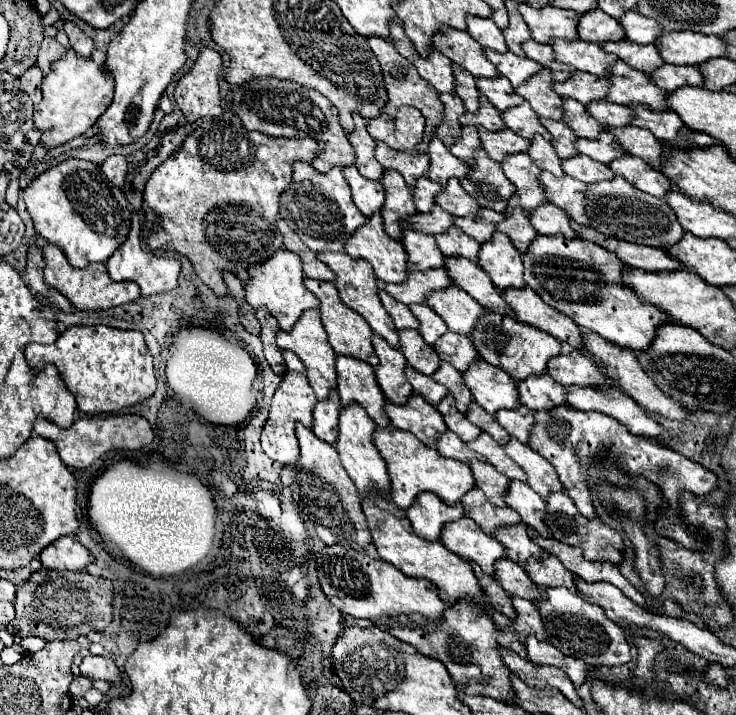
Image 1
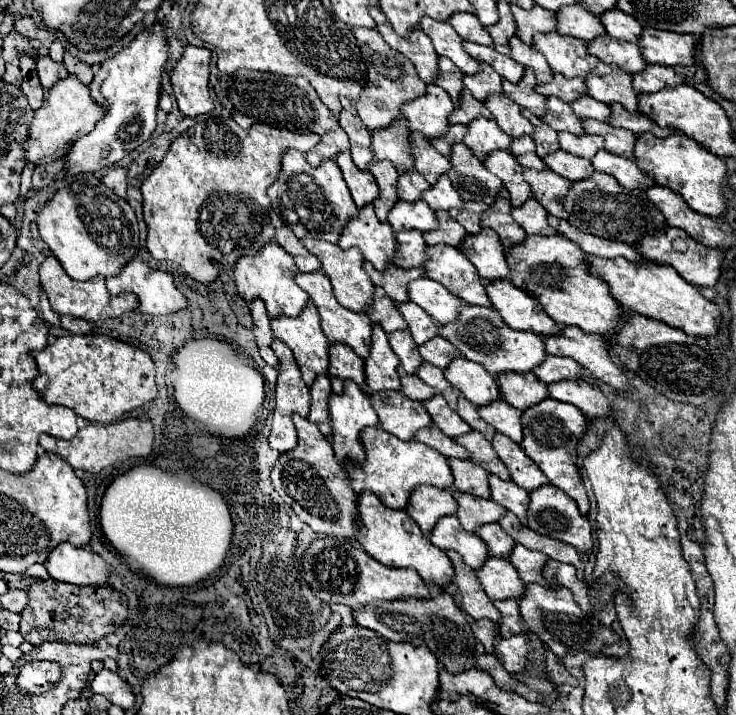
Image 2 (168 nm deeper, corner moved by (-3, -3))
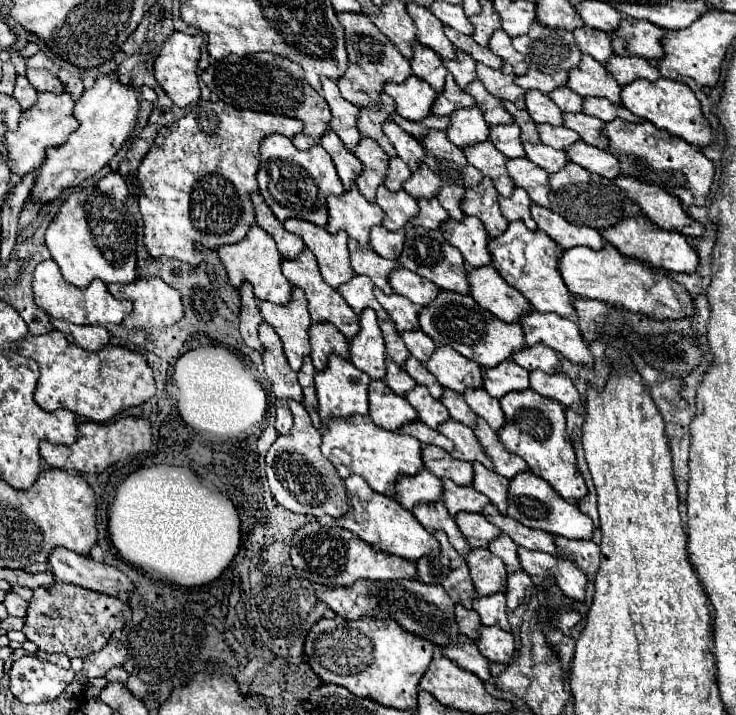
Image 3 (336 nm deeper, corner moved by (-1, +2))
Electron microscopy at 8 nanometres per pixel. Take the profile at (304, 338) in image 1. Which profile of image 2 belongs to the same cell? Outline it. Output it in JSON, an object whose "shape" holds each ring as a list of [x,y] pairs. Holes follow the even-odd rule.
{"shape":[[[309,301],[303,309],[303,313],[299,317],[275,317],[271,319],[271,327],[273,327],[273,335],[287,343],[297,359],[297,365],[303,373],[303,379],[305,379],[305,385],[311,387],[315,377],[317,375],[327,375],[327,369],[329,369],[329,341],[321,329],[321,323],[319,323],[319,313],[317,313],[317,307],[313,301]]]}

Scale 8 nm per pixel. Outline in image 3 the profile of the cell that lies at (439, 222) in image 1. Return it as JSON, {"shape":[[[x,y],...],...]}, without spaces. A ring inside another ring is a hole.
{"shape":[[[385,186],[377,188],[377,204],[385,212],[385,220],[381,222],[387,230],[399,230],[405,226],[405,222],[413,216],[417,216],[417,200],[405,190],[389,192]]]}

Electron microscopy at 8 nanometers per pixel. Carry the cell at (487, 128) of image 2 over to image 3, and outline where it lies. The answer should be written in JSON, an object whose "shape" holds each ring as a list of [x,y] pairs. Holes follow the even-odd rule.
{"shape":[[[477,106],[459,108],[449,118],[451,118],[451,124],[449,124],[449,130],[445,130],[445,134],[455,146],[463,148],[463,146],[469,146],[471,142],[487,140],[489,126],[481,118],[481,110],[477,110]]]}

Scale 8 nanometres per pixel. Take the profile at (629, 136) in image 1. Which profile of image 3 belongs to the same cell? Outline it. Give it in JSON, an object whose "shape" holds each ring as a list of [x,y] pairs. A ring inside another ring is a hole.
{"shape":[[[579,112],[579,114],[563,114],[563,126],[575,130],[579,134],[579,138],[583,142],[591,144],[591,146],[607,148],[607,144],[609,144],[609,142],[605,142],[605,136],[601,134],[603,122],[599,118],[587,116],[583,112]]]}

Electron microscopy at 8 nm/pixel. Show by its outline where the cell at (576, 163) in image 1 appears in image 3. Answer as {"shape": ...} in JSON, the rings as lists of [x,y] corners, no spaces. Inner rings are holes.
{"shape":[[[523,142],[523,148],[525,148],[525,156],[537,164],[539,168],[547,170],[549,174],[561,170],[561,166],[565,166],[569,160],[565,158],[565,152],[563,150],[555,150],[555,148],[549,148],[545,144],[529,144],[529,142]]]}

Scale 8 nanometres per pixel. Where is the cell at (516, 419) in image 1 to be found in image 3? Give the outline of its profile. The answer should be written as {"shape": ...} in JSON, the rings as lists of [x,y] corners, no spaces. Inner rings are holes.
{"shape":[[[469,388],[463,392],[463,398],[467,398],[467,404],[471,406],[471,410],[477,416],[481,416],[493,430],[499,430],[505,424],[505,416],[499,406],[499,400],[489,398],[489,394],[485,394],[485,390]]]}

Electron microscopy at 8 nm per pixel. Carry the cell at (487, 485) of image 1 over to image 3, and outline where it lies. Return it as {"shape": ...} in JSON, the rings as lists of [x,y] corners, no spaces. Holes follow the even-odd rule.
{"shape":[[[421,446],[423,466],[429,468],[437,478],[449,478],[455,484],[469,486],[473,480],[473,468],[469,462],[455,460],[449,452],[441,450],[439,446]]]}

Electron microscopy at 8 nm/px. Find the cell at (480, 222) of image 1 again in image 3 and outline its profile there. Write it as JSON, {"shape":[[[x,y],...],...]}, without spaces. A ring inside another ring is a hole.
{"shape":[[[457,184],[441,186],[439,192],[437,192],[437,200],[441,202],[441,206],[447,210],[447,214],[449,214],[453,220],[461,220],[461,218],[463,218],[463,212],[461,212],[461,208],[459,208],[461,194],[463,194],[463,186],[457,186]]]}

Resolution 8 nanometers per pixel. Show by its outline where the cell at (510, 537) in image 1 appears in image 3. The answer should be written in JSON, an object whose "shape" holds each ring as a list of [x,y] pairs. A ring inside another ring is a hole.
{"shape":[[[459,512],[459,514],[455,516],[455,522],[457,522],[461,534],[467,538],[467,544],[469,544],[471,548],[487,546],[493,538],[497,538],[497,536],[501,534],[501,530],[497,530],[491,522],[487,522],[483,514]]]}

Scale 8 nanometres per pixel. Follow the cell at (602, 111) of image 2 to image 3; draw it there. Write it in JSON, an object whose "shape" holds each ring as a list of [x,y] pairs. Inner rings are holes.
{"shape":[[[561,86],[553,92],[549,92],[549,98],[561,108],[561,112],[581,112],[581,96],[569,90],[567,86]]]}

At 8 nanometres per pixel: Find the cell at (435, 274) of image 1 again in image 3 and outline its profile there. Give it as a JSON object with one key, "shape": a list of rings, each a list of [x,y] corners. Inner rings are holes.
{"shape":[[[349,238],[349,252],[351,252],[351,268],[355,274],[369,276],[373,284],[385,294],[393,292],[387,276],[393,268],[399,268],[397,260],[385,260],[377,252],[373,252],[369,246],[361,246],[353,238]]]}

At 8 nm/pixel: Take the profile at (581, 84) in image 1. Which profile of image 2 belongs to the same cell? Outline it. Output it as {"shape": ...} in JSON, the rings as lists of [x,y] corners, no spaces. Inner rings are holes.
{"shape":[[[559,73],[555,75],[555,79],[553,79],[551,83],[539,85],[537,89],[539,89],[539,93],[545,95],[545,97],[555,95],[555,97],[567,101],[567,103],[573,103],[573,101],[577,101],[581,95],[587,95],[587,85],[585,85],[583,79],[579,79],[579,77],[567,79],[567,77],[563,77],[563,75],[559,75]]]}

